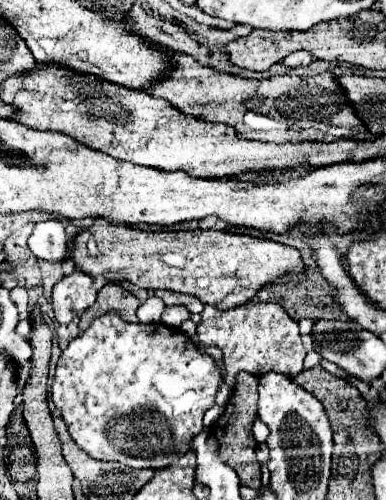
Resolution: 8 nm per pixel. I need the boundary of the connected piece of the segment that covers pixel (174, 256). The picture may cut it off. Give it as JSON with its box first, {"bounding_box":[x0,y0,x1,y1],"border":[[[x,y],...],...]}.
{"bounding_box":[72,219,302,309],"border":[[[94,219],[92,227],[84,229],[74,239],[72,259],[78,269],[92,277],[102,275],[110,281],[126,279],[142,289],[190,293],[204,305],[214,305],[218,309],[244,305],[268,281],[302,271],[298,249],[268,239],[216,229],[148,233],[134,227],[110,225],[102,219]]]}

